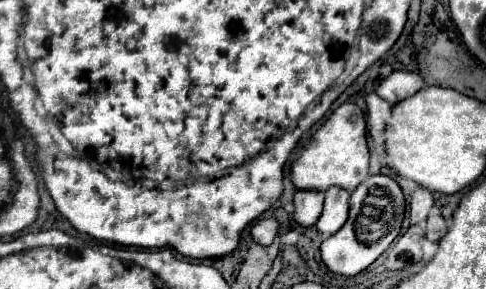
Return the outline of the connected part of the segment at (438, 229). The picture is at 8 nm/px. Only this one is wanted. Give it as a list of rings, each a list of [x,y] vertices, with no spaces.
[[[429,214],[427,218],[427,240],[439,242],[447,234],[447,222],[443,220],[441,214]]]

